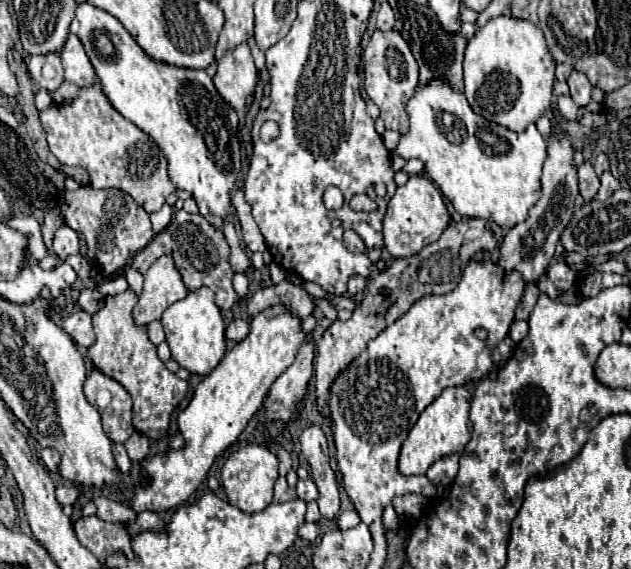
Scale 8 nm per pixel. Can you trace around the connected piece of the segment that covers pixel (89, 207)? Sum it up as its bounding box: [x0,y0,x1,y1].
[60,186,154,276]

